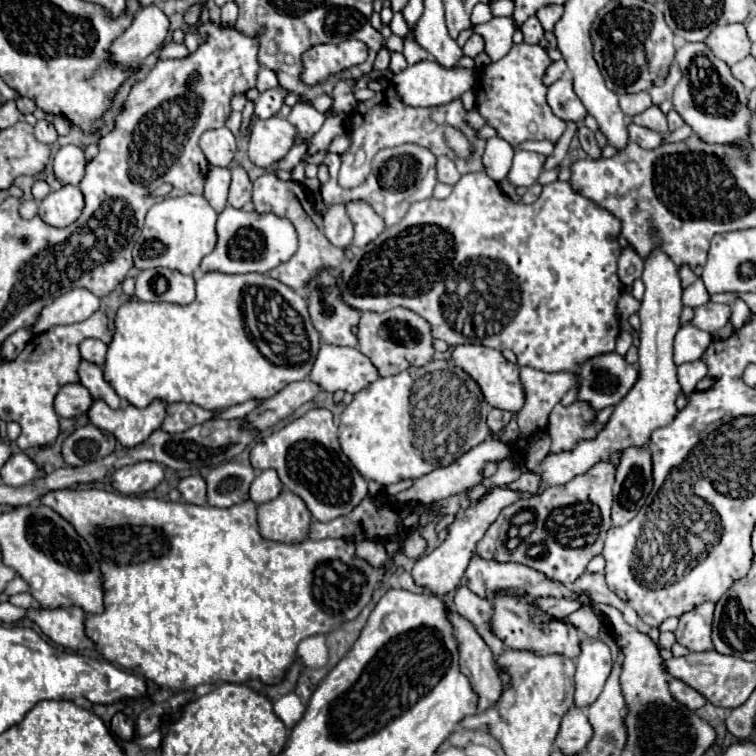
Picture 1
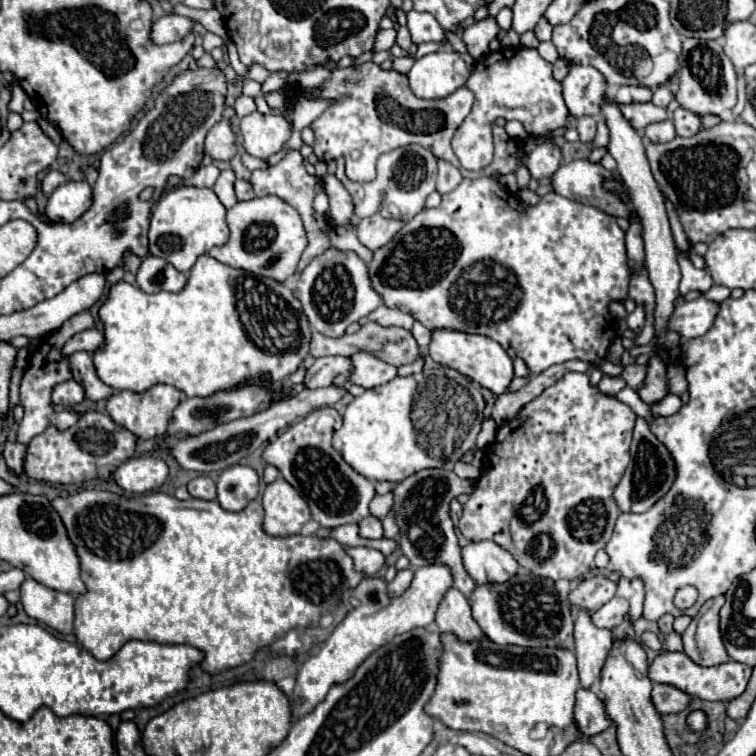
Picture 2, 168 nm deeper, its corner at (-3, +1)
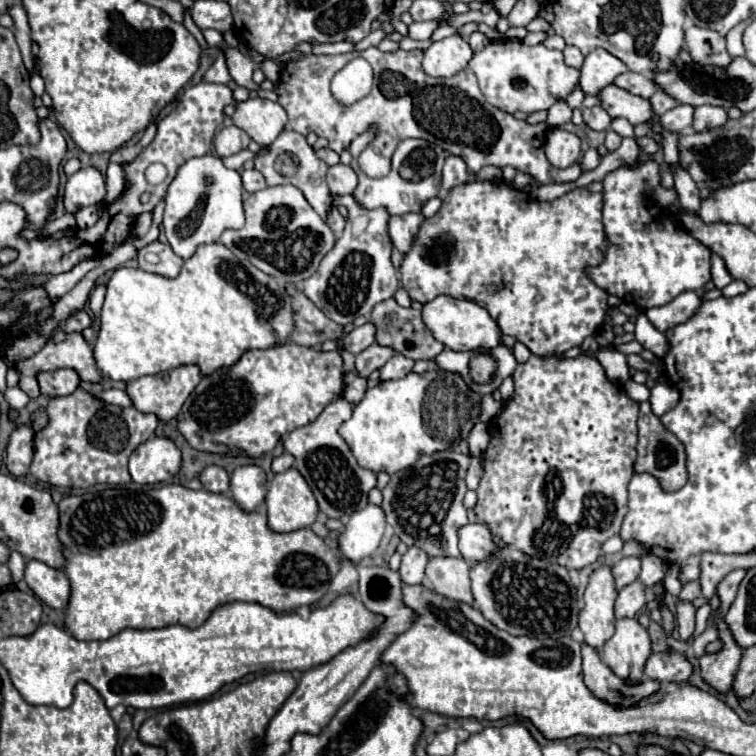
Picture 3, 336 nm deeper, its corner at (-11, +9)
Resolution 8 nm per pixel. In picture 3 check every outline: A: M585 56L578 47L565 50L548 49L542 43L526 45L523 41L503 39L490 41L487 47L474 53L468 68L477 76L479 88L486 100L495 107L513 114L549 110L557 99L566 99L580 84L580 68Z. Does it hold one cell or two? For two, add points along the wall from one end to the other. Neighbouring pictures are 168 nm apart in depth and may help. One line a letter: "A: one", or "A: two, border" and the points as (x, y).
A: two, border (562, 52), (563, 60), (579, 70)

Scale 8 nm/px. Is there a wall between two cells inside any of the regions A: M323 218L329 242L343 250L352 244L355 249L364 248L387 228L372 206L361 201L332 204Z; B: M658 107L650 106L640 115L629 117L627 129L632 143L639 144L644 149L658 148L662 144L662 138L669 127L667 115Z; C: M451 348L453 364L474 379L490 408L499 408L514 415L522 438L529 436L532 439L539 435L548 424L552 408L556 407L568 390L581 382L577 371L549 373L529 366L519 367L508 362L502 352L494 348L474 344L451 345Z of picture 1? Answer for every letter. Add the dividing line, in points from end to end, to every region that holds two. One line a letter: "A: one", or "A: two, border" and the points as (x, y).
A: two, border (345, 203), (345, 210), (354, 230), (353, 244)
B: two, border (630, 122), (644, 125), (663, 134)
C: two, border (519, 367), (518, 374), (523, 390), (523, 405), (514, 416)

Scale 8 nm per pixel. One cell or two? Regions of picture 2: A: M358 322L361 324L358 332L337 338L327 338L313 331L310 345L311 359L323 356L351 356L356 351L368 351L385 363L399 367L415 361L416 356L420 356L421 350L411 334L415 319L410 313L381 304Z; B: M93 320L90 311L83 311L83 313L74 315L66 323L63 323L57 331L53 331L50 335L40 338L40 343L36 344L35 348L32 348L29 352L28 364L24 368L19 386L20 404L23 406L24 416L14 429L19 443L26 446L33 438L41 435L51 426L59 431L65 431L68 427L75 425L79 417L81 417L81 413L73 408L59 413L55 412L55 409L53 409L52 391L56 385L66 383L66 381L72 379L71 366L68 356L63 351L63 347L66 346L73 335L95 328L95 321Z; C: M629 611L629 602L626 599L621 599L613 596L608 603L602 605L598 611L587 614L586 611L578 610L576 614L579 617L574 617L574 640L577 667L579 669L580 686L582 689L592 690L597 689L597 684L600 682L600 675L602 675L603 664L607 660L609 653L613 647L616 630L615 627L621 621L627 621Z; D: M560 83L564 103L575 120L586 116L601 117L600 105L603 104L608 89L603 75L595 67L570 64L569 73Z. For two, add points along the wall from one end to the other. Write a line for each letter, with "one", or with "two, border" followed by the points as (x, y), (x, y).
A: two, border (361, 326), (366, 322), (372, 321), (386, 327), (399, 326), (410, 332)
B: one
C: two, border (590, 614), (591, 620), (597, 626), (609, 628), (613, 631)
D: one

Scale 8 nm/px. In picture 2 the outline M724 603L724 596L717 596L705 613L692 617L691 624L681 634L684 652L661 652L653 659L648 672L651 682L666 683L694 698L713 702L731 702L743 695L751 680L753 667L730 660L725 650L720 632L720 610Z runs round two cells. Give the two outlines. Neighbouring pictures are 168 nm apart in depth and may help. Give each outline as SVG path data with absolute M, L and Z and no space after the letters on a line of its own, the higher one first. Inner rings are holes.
M724 596L713 598L711 607L705 613L692 617L691 624L681 634L684 652L692 661L703 667L730 661L720 632L720 610L724 603Z
M661 652L649 666L648 677L653 683L666 683L681 691L685 691L694 698L713 702L731 702L738 699L747 690L747 684L751 680L753 667L730 660L720 665L703 667L692 661L685 652Z

